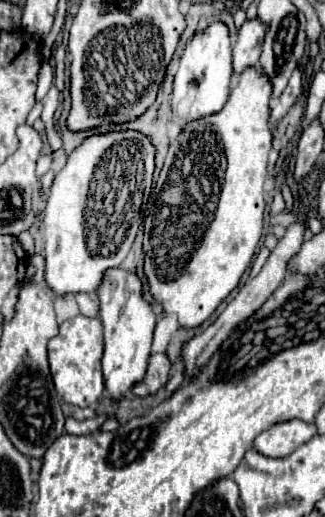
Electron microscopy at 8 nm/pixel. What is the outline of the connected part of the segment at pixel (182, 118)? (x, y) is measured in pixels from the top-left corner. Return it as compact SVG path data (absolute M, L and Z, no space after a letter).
M215 20L205 32L191 38L187 44L181 66L173 82L173 122L179 130L185 128L187 122L193 122L197 118L205 118L205 114L217 114L229 98L229 86L231 86L231 38L229 30L223 22Z

